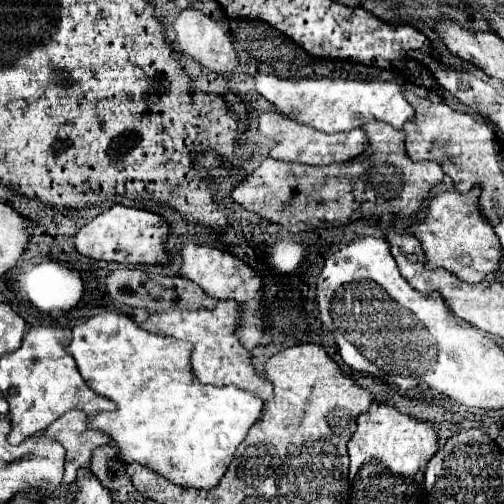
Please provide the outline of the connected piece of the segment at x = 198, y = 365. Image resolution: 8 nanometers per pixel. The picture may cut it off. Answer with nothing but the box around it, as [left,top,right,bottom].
[141,301,273,401]

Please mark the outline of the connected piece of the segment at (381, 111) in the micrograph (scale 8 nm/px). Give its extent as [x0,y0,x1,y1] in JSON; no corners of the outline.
[257,75,413,133]

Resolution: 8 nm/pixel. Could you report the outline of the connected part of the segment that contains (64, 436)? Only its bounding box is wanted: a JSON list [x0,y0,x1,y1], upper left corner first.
[41,409,111,485]

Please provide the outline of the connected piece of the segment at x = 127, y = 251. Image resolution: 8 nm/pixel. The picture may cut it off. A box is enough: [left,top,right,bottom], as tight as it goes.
[75,205,171,265]

